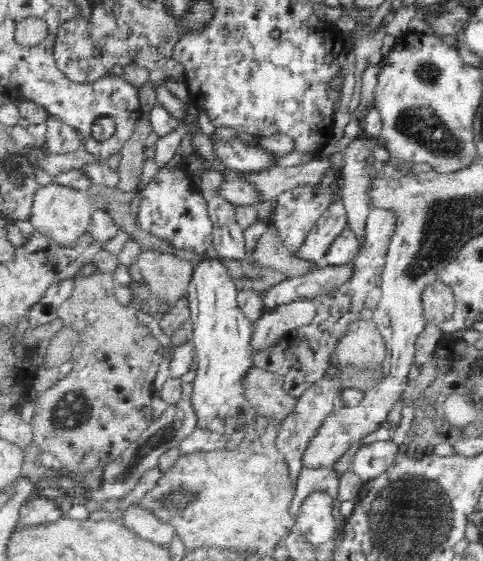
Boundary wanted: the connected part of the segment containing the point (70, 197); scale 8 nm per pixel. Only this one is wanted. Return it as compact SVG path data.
M52 182L47 186L40 186L37 190L31 212L31 222L35 232L50 238L57 245L71 247L88 233L97 204L90 196L90 191L65 188Z

